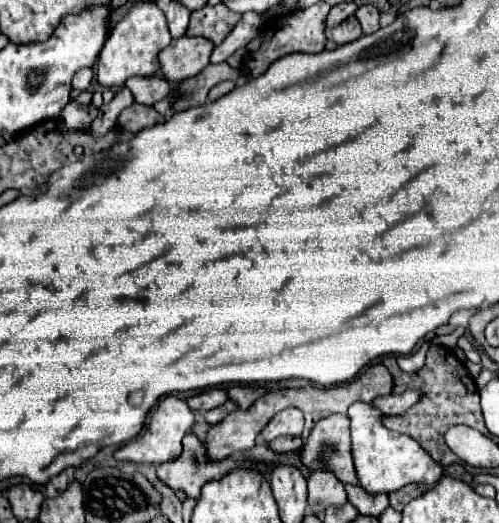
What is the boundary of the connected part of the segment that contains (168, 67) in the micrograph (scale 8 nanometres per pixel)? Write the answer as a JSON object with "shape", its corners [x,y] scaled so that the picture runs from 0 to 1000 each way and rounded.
{"shape":[[[361,71],[321,98],[325,140],[341,159],[361,159],[377,147],[397,143],[417,120],[429,82],[409,71]]]}

